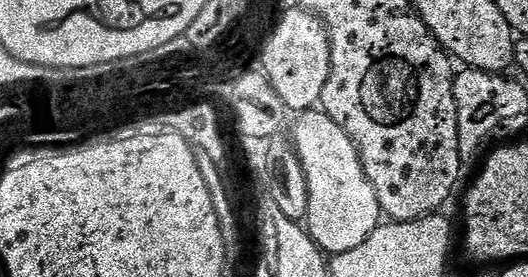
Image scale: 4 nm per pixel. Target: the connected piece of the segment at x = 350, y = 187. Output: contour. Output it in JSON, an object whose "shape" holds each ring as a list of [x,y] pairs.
{"shape":[[[321,109],[303,111],[295,119],[298,120],[294,123],[292,142],[302,162],[310,194],[304,227],[327,256],[348,253],[348,249],[356,249],[356,245],[361,245],[379,227],[380,220],[383,218],[382,206],[378,204],[376,193],[364,173],[362,158],[358,156],[358,148],[346,136],[344,129],[340,129],[340,125],[336,125],[336,121],[332,121],[332,117],[328,117]]]}

